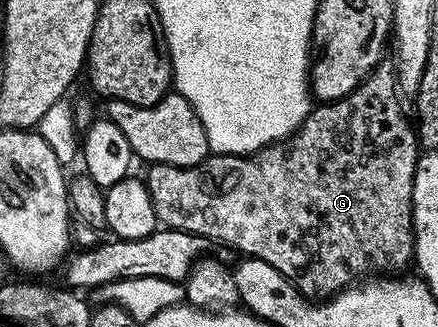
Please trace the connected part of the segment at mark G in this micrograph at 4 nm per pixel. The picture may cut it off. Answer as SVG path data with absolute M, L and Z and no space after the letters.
M380 66L344 100L332 100L312 107L303 123L291 133L286 142L270 144L268 148L260 148L245 156L208 155L207 159L188 168L172 164L153 164L146 170L145 183L149 198L158 223L165 228L181 230L194 236L204 236L215 241L216 245L228 244L231 248L243 252L244 257L254 258L273 266L295 287L300 295L309 300L322 302L338 296L345 288L350 288L364 278L376 274L399 274L403 267L415 259L415 230L411 227L411 195L415 185L415 163L421 158L421 144L417 139L416 129L407 121L403 113L403 104L399 101L400 89L397 87L397 76L386 66Z

